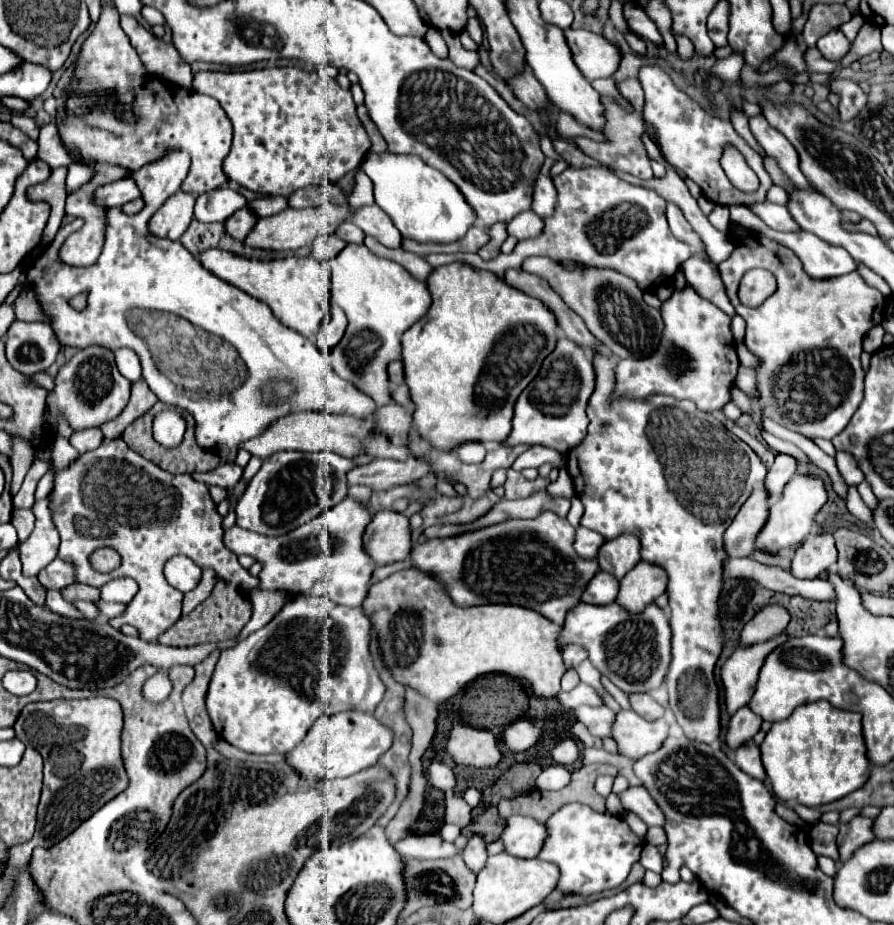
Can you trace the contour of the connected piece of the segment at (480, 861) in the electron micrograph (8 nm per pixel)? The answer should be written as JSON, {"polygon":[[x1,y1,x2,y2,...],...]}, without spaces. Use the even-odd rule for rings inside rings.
{"polygon":[[477,834,471,836,469,844,463,850,463,860,471,868,471,872,475,872,475,874,485,866,485,862,487,862,487,844,481,836,477,836]]}

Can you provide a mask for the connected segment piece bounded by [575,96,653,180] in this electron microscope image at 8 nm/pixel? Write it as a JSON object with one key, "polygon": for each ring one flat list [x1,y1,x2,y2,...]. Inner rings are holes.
{"polygon":[[603,96,603,104,607,104,607,128,603,128,603,134,607,140,595,142,587,136,577,136,575,146,589,158,607,166,609,170,621,170,639,180,651,180,653,170,651,170,651,162,647,156,645,144,641,140,641,134,645,132,643,116,635,116,635,112,623,112,623,108,619,108,619,104,615,104,615,100,611,100,611,96]]}

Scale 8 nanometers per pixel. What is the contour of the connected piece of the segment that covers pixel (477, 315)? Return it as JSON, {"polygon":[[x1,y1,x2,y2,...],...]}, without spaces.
{"polygon":[[447,264,447,266,439,266,431,272,429,280,429,292,433,296,433,304,429,308,429,312,417,320,405,334,403,334,403,364,405,364,405,382,411,390,411,400,415,404,415,414,413,414,413,422,417,432,427,438,435,448,441,450,449,450,453,446,459,446,463,442,469,440,479,440,479,442,503,442,509,432,511,432,511,418,513,418,513,406,515,400,519,398,519,394,523,392,523,388,537,376,543,360,549,356,549,352,555,348,557,344,557,320,555,314,537,298,527,296,525,292,519,292,517,288,511,288,509,284,505,284,505,280,501,280,499,276,495,276,493,272,487,270,475,270,469,264]]}

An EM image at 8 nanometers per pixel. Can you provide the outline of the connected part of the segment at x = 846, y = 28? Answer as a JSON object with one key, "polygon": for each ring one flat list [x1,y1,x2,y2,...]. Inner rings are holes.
{"polygon":[[854,15,850,21,840,26,840,29,847,39,853,42,864,23,865,19,861,15]]}

